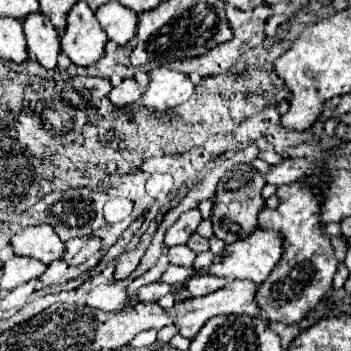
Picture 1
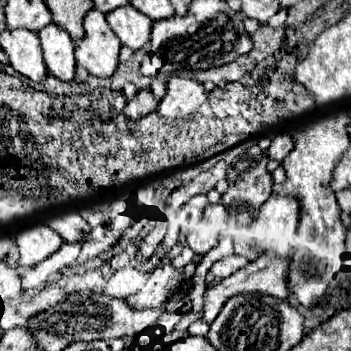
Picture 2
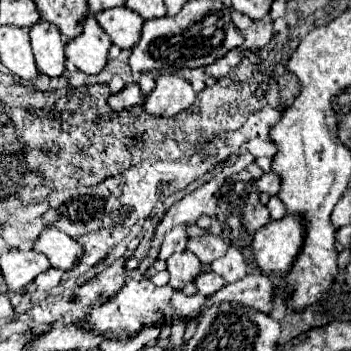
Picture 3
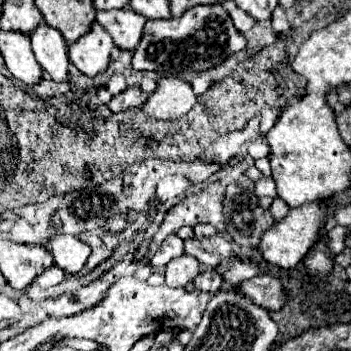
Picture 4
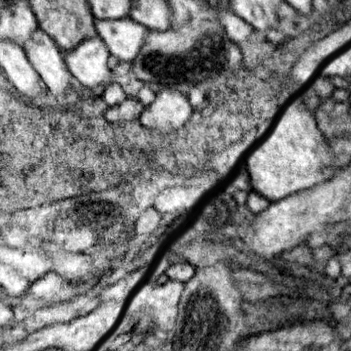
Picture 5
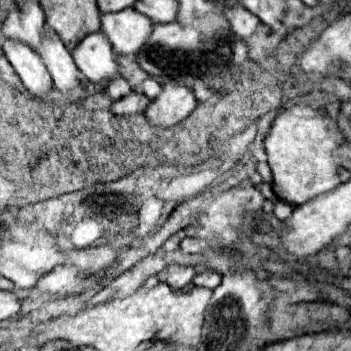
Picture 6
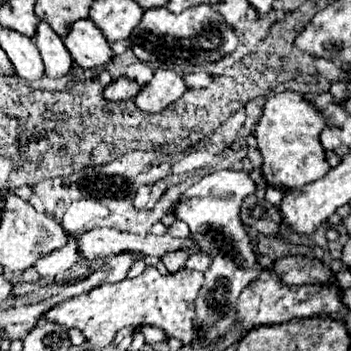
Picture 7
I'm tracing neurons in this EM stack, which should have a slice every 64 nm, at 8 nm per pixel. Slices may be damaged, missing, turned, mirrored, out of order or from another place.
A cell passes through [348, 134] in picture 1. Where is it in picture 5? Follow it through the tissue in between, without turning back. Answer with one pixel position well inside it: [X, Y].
[333, 119]

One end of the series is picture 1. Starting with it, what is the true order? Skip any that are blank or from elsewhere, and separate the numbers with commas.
1, 2, 3, 4, 5, 6, 7

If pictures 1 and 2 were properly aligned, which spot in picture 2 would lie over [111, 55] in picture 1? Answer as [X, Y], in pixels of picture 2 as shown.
[124, 60]

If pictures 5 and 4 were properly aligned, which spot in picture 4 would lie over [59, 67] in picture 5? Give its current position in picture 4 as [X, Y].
[64, 60]

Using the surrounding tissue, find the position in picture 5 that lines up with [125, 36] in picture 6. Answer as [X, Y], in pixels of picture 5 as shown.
[123, 46]

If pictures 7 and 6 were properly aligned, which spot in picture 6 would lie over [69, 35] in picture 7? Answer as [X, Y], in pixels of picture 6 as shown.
[79, 51]

